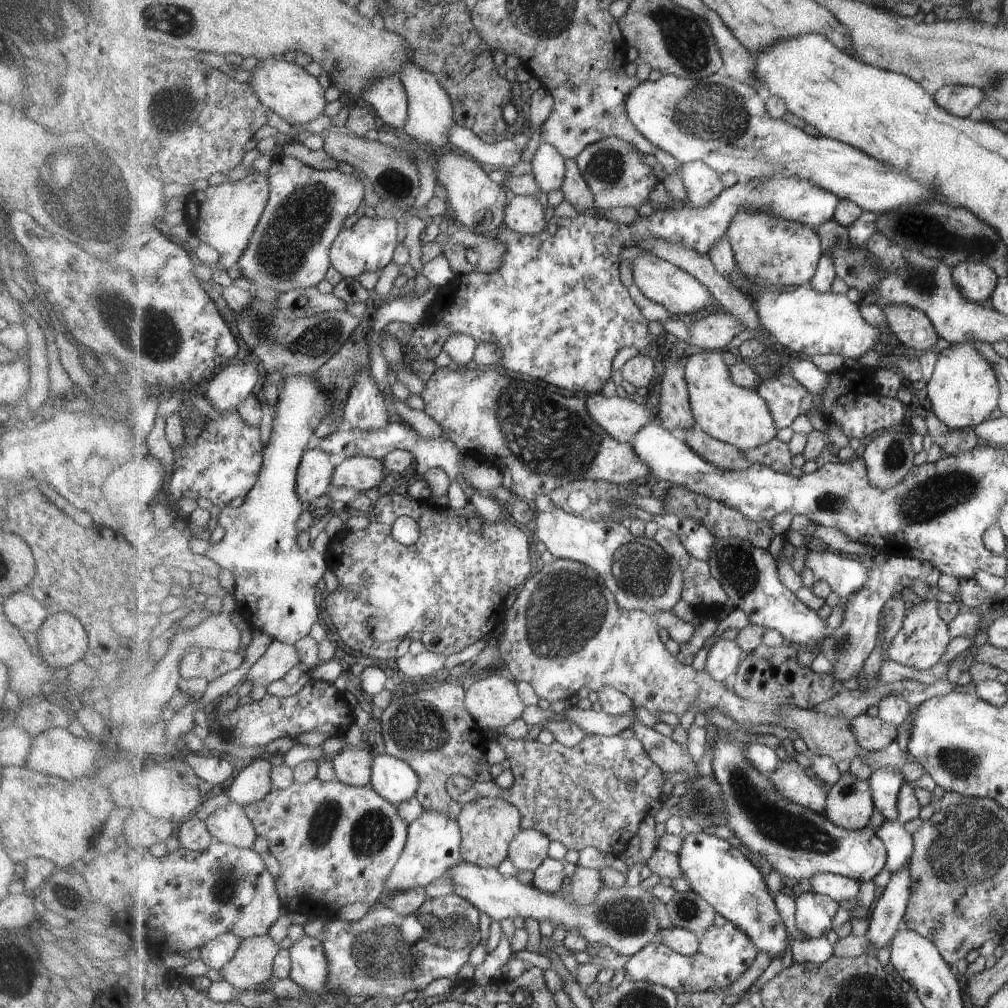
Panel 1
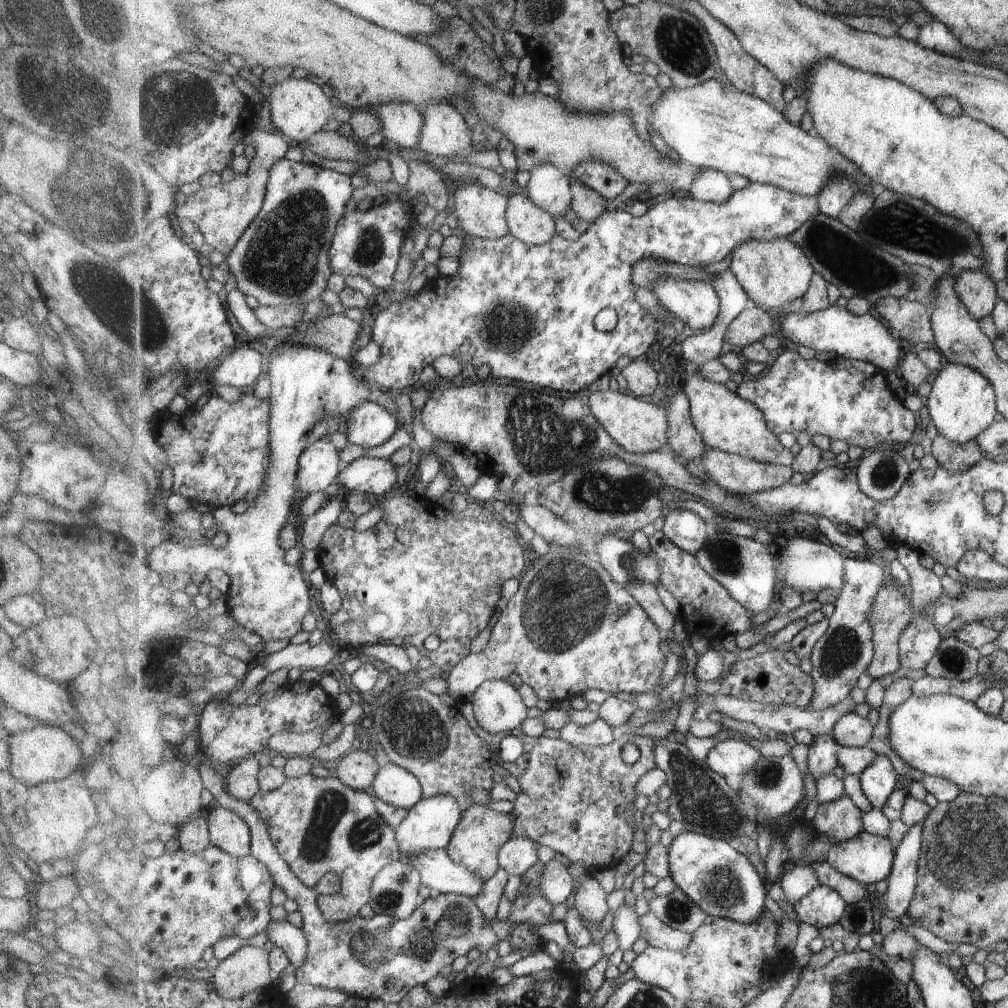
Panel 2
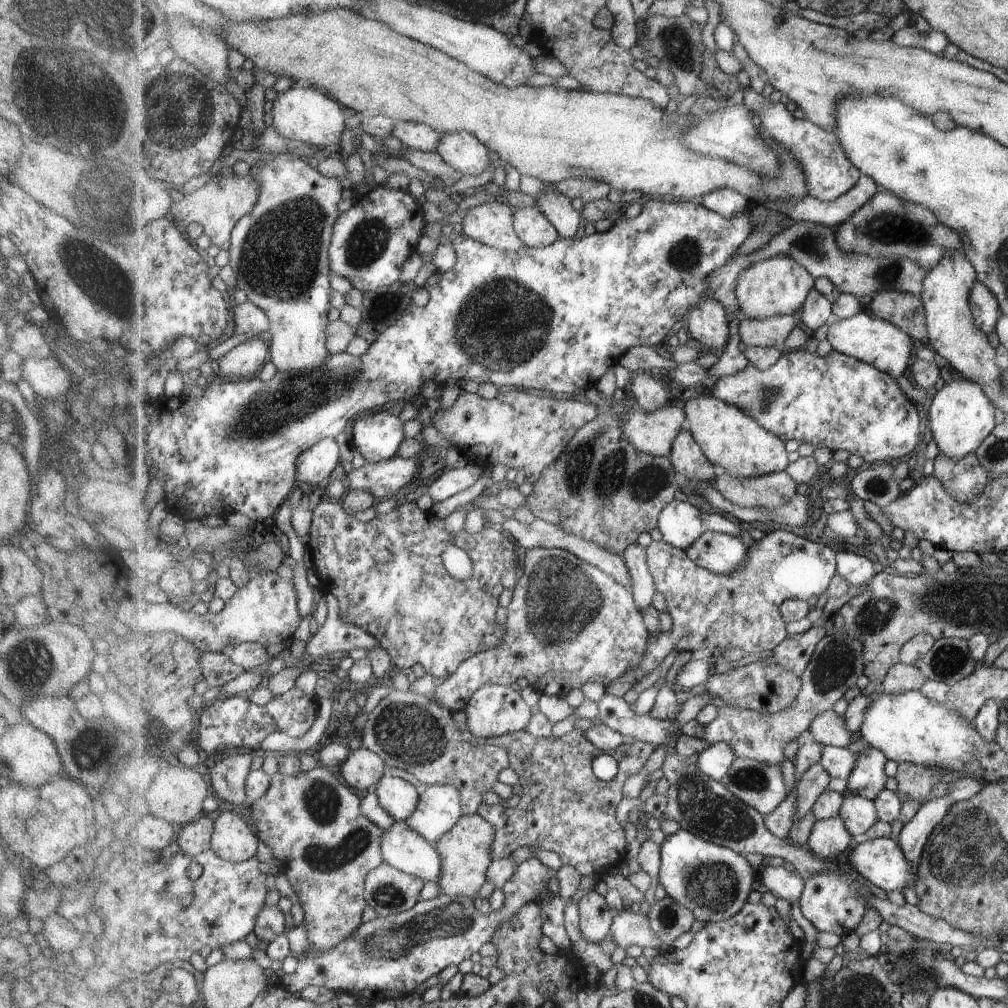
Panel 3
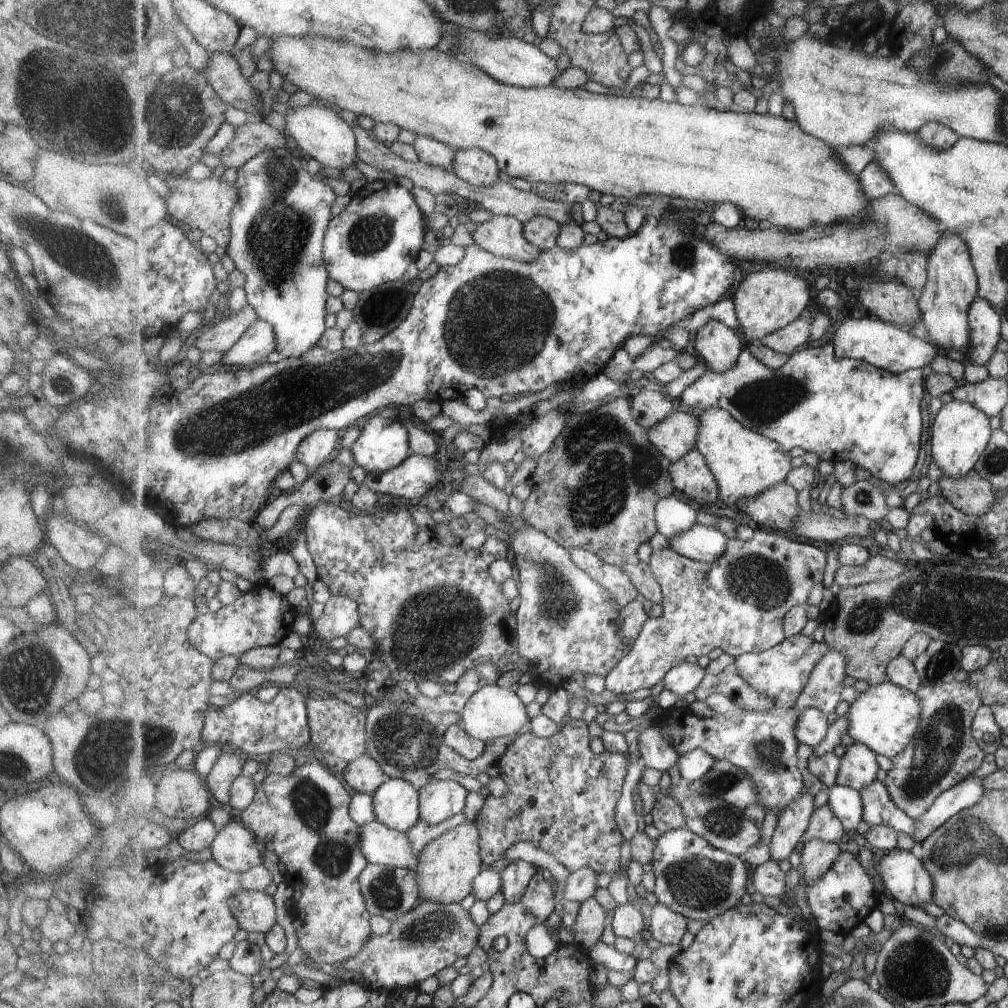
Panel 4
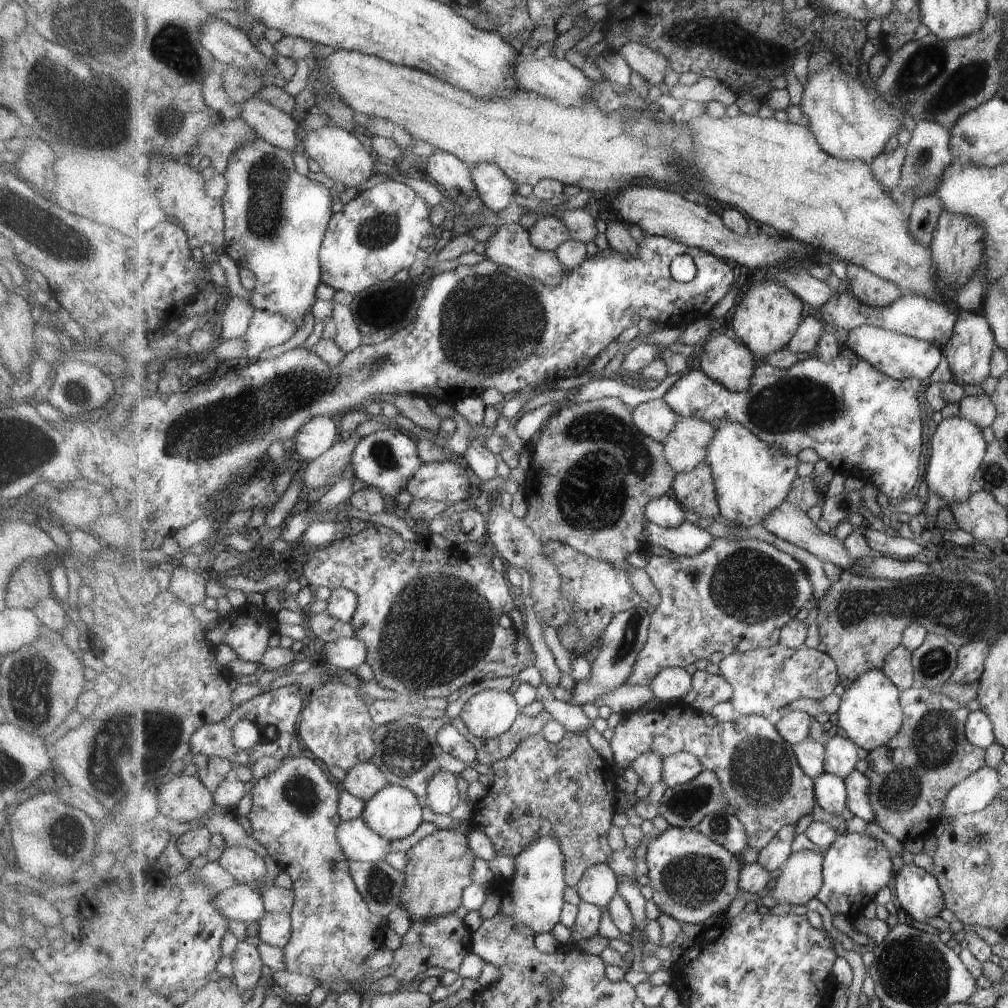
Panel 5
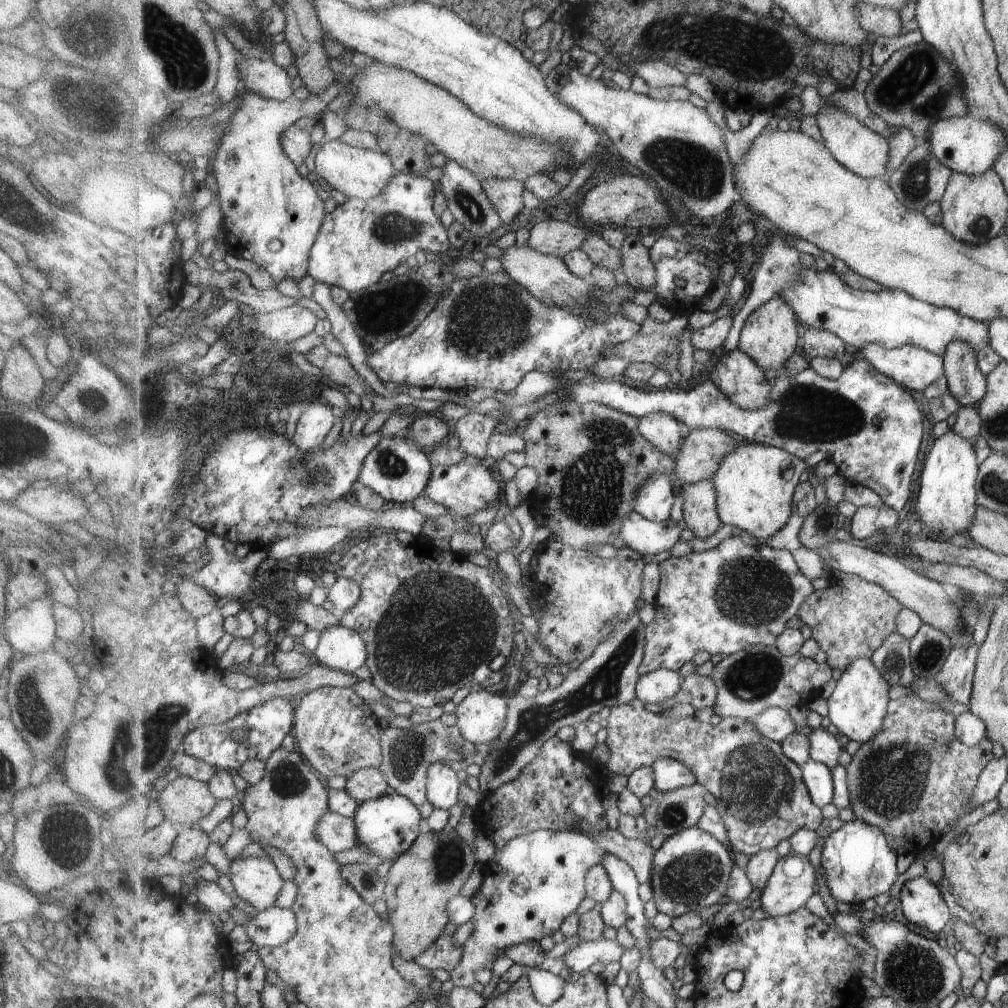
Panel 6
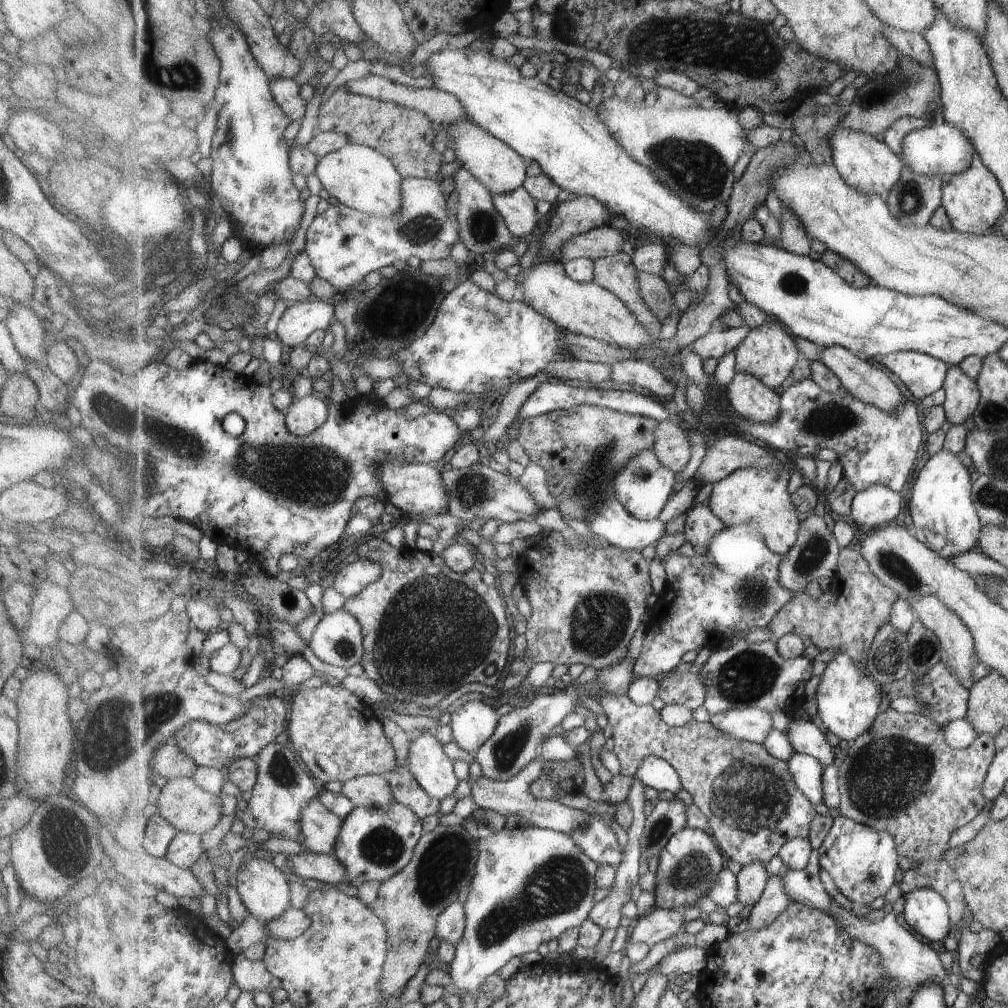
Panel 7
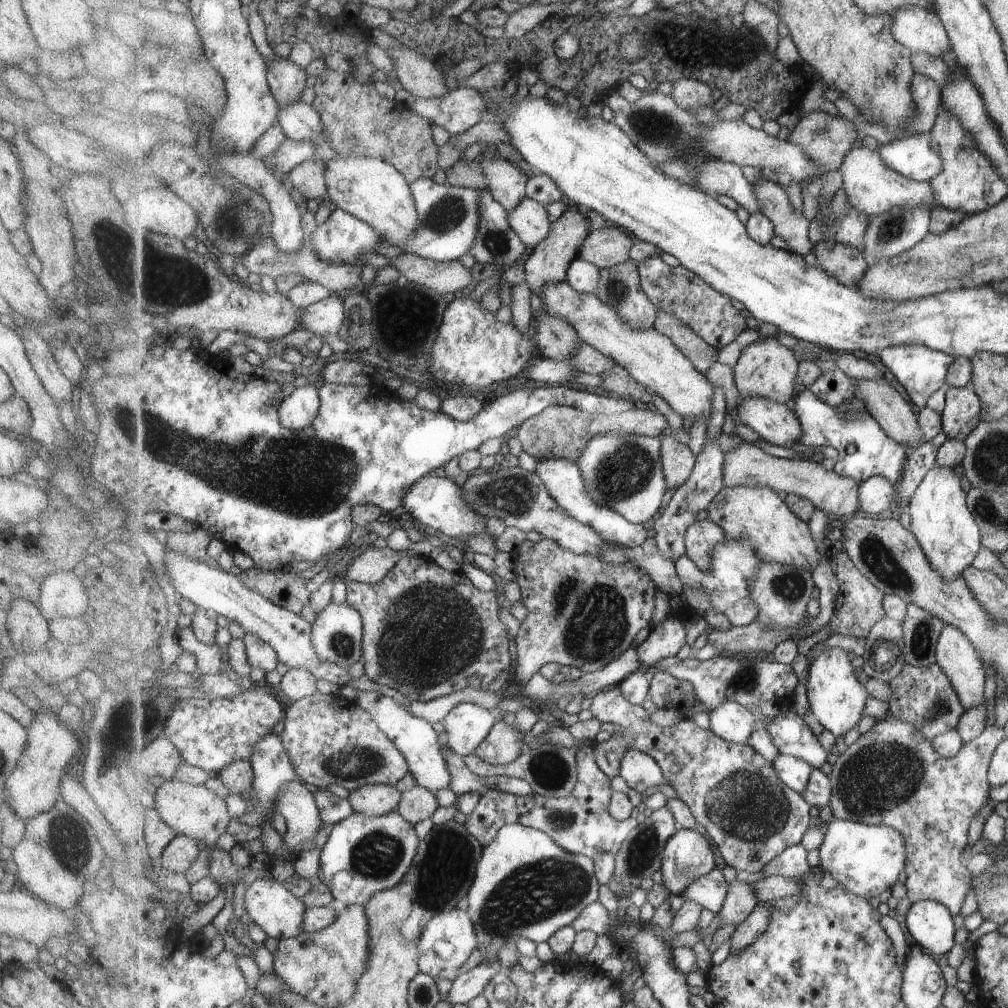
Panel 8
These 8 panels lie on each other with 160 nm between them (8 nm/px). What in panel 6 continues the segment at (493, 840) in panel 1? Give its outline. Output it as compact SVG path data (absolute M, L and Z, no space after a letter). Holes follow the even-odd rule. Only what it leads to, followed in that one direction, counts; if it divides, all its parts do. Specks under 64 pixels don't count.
M456 831L420 834L414 846L399 855L388 870L385 891L388 920L394 925L394 948L407 962L415 961L444 934L449 922L448 904L469 880L478 860L474 848Z

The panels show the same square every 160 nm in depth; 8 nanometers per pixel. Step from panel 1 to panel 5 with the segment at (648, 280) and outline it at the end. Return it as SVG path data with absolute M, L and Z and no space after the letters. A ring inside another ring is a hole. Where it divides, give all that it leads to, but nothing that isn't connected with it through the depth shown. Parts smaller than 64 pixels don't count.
M731 333L709 338L700 358L700 368L707 376L736 393L752 385L758 366L759 360L751 349Z

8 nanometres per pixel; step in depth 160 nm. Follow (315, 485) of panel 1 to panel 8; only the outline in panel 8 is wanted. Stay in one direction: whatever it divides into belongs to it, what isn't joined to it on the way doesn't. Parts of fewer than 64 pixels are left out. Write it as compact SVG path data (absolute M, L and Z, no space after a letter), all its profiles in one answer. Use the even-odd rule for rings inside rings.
M313 385L297 387L284 398L278 408L282 423L291 430L300 431L307 428L322 407L319 389Z

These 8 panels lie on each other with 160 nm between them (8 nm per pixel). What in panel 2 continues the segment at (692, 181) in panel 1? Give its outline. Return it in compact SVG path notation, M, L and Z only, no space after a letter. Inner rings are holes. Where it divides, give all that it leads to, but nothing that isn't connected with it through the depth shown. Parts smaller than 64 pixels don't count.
M705 168L701 170L699 178L693 182L690 195L699 201L710 201L725 204L733 196L733 186L722 171Z

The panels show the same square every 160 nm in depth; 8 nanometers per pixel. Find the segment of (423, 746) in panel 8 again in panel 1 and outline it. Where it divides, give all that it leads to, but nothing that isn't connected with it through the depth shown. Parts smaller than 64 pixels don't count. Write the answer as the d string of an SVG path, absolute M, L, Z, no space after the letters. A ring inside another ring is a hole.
M425 809L425 814L421 814L419 820L415 820L415 823L410 825L408 842L399 863L391 870L385 884L385 891L368 904L368 912L385 909L383 900L387 900L387 896L393 892L409 892L413 888L423 888L430 882L445 876L447 870L455 868L457 864L465 864L466 861L461 856L462 846L462 829L459 822L441 812Z

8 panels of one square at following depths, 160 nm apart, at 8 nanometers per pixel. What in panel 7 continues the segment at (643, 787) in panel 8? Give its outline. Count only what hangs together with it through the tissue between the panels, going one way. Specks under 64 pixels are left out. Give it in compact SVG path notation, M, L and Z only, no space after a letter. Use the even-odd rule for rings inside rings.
M655 756L643 760L643 764L634 778L659 792L669 791L677 794L679 790L683 789L683 780L681 780L679 772L667 760Z

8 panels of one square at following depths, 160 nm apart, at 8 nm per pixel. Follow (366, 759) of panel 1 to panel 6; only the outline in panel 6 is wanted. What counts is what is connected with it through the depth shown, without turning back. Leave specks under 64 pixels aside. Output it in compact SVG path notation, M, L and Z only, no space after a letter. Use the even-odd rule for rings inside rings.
M364 768L347 779L345 789L360 803L376 799L393 792L385 774L379 769Z

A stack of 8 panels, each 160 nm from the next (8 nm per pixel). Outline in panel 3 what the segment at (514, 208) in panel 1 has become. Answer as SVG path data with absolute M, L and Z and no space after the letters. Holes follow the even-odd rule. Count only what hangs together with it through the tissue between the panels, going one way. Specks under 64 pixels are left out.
M514 209L514 228L524 245L533 248L547 248L559 240L558 229L549 221L541 209Z

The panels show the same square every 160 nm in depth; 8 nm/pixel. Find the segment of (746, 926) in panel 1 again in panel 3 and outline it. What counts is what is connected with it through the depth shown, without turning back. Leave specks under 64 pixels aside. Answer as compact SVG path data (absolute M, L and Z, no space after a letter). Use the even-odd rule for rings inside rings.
M683 828L667 836L661 845L661 857L658 882L664 887L666 895L693 910L695 919L706 924L728 920L739 914L758 884L757 868L744 855L705 841Z

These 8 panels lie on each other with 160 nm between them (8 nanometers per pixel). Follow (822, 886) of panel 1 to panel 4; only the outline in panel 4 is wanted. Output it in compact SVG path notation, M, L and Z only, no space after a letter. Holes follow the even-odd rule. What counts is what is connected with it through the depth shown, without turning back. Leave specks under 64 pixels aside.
M771 860L755 868L751 880L756 892L763 897L774 896L783 898L787 889L787 880L785 880L785 872L781 870L777 861Z

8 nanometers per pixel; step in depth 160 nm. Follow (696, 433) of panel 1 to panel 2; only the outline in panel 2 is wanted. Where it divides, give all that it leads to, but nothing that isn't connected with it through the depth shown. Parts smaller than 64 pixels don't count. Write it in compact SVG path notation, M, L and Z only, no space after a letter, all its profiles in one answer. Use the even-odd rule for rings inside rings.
M707 448L701 464L709 476L711 476L711 479L731 495L755 494L755 492L763 492L763 490L769 490L769 488L779 488L785 482L790 482L791 478L793 478L793 473L795 473L795 470L791 466L757 462L753 458L740 456L739 454L730 454L717 448Z

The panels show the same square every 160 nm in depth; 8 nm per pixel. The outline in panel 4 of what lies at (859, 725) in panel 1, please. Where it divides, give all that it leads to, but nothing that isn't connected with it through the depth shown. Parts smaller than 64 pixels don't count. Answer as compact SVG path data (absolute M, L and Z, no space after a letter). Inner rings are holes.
M807 708L797 724L797 740L800 744L815 748L827 737L829 732L827 714L815 708Z

